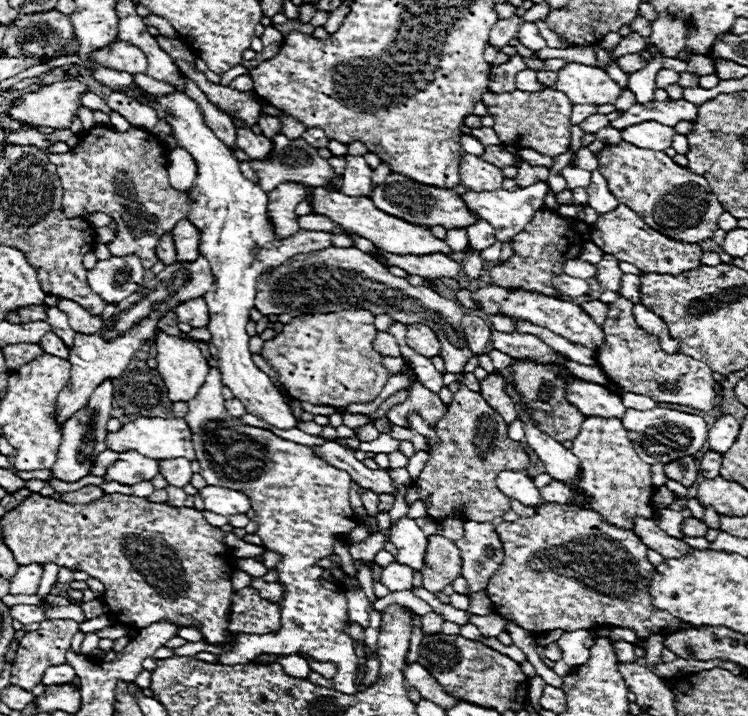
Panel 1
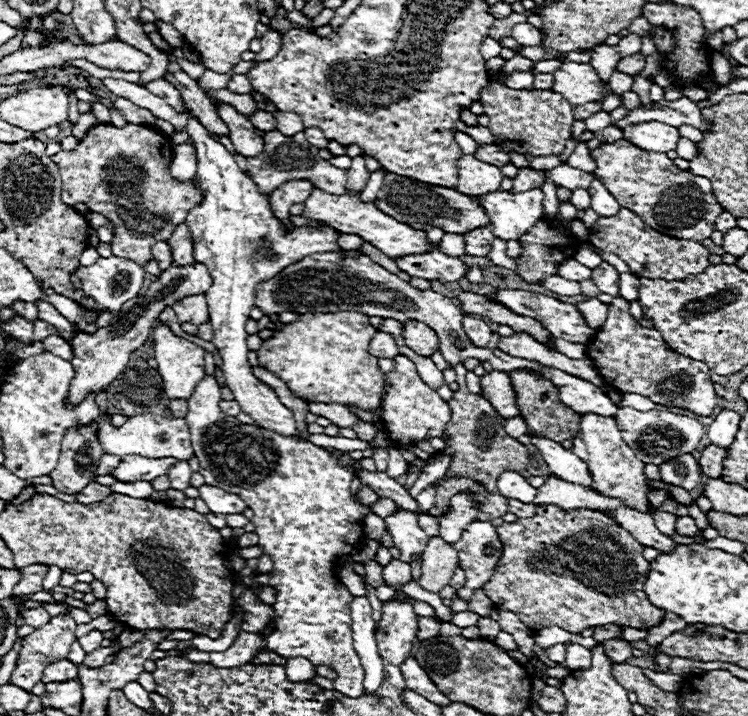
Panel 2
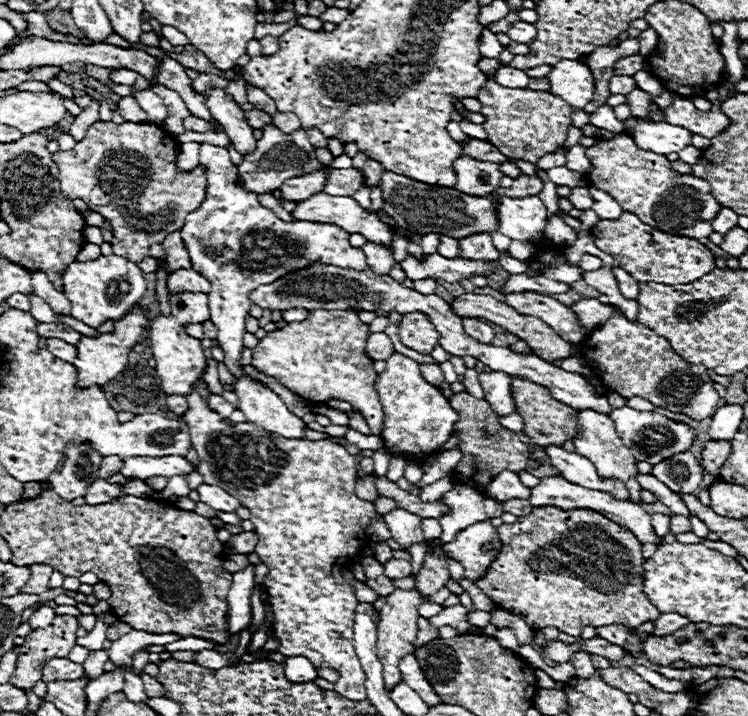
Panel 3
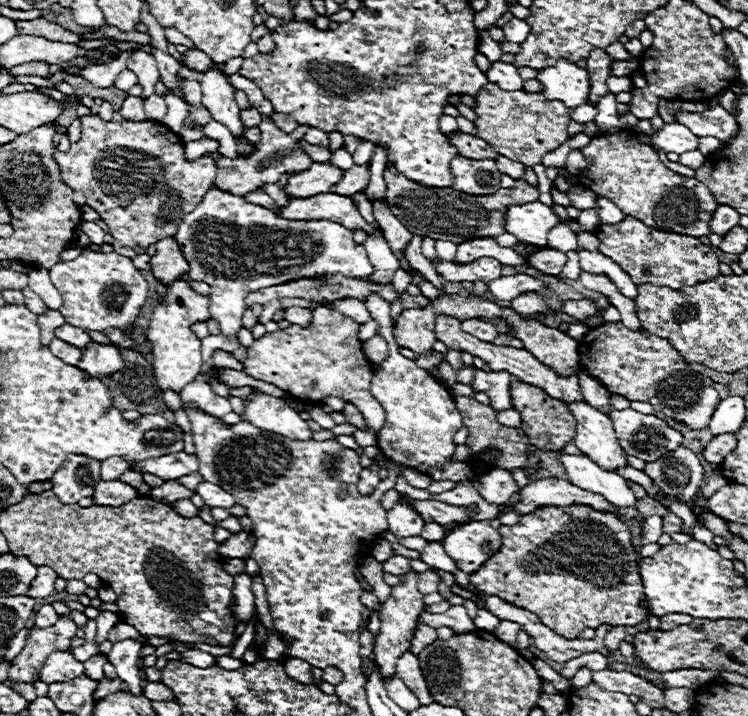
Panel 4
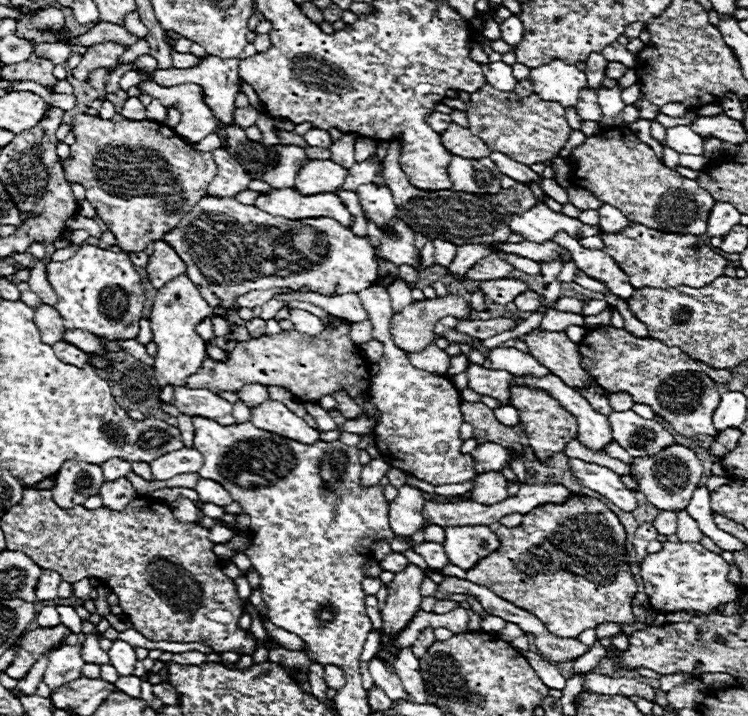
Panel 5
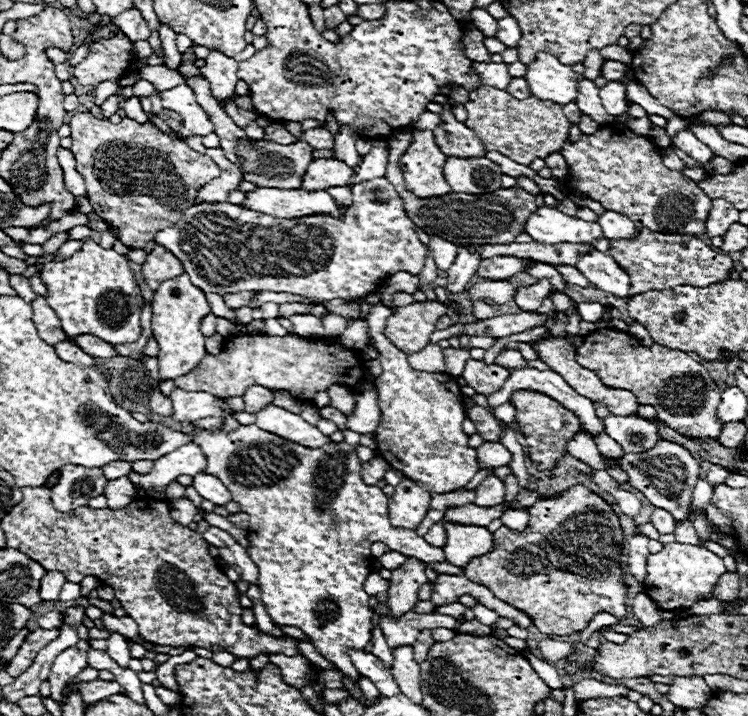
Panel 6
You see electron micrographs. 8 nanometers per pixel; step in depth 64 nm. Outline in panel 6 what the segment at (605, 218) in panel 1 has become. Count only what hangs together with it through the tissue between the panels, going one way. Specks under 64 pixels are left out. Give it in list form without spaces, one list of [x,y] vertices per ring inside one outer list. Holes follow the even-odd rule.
[[[638,228],[638,236],[632,240],[608,240],[608,254],[630,274],[632,288],[630,296],[646,290],[666,290],[674,286],[696,286],[706,288],[714,282],[728,278],[732,260],[724,254],[714,252],[696,236],[684,234],[654,234],[652,230]]]

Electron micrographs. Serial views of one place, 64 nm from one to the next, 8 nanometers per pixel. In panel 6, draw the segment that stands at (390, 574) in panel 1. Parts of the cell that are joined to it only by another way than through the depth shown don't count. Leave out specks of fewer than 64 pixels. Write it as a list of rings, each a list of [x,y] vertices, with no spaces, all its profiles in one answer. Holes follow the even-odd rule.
[[[390,550],[390,552],[386,552],[384,556],[380,556],[378,562],[380,562],[382,568],[386,568],[386,570],[396,570],[398,566],[402,566],[402,562],[406,562],[406,556]]]

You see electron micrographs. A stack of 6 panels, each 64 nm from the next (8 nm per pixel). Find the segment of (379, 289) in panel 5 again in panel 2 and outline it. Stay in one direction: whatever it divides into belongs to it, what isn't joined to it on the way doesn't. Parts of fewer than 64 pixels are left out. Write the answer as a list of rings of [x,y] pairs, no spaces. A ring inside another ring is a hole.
[[[398,356],[396,368],[386,374],[388,392],[382,400],[382,408],[384,408],[382,420],[386,424],[386,434],[398,444],[410,444],[412,438],[420,440],[420,438],[426,438],[428,434],[442,438],[444,426],[450,420],[448,402],[444,402],[436,390],[432,390],[420,380],[414,364],[402,364],[402,360],[404,356]]]

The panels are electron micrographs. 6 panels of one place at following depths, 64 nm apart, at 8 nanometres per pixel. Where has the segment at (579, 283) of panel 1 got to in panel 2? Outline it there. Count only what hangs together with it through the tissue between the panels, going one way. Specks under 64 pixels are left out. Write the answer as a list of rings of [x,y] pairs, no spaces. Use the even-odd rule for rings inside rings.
[[[550,276],[550,278],[544,278],[540,286],[542,286],[542,288],[546,288],[546,290],[550,290],[550,292],[562,294],[562,296],[576,296],[576,294],[582,294],[580,282],[572,282],[572,280],[560,278],[560,276]]]

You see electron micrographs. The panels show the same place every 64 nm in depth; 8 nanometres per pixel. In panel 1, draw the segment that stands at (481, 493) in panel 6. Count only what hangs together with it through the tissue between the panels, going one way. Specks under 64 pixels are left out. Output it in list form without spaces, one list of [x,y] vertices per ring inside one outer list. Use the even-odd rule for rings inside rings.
[[[504,470],[498,474],[496,484],[506,496],[522,502],[524,506],[536,508],[542,504],[540,490],[534,486],[532,478],[524,470]]]

